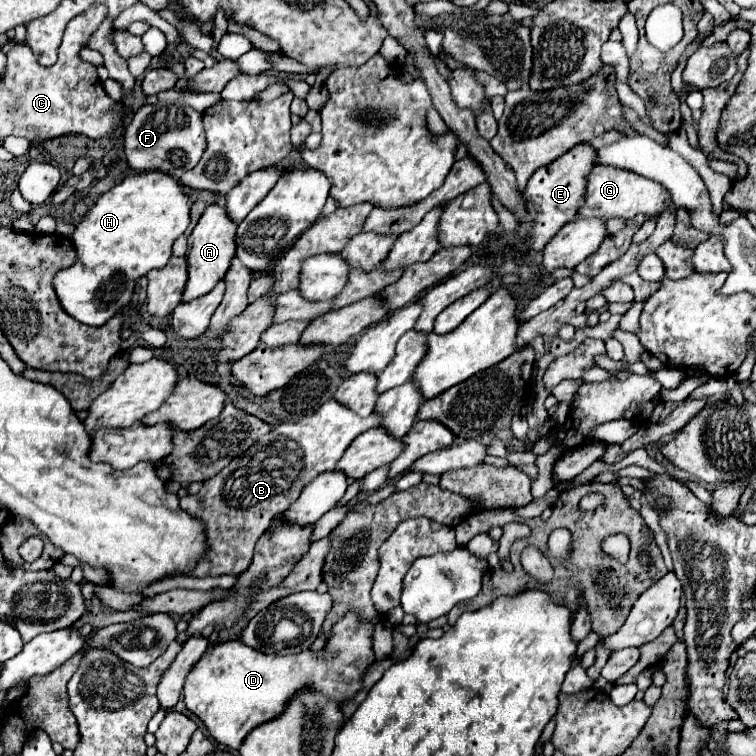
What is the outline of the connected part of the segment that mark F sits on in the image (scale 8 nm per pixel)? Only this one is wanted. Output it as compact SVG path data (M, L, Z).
M160 102L154 106L142 106L134 114L132 122L126 126L126 132L124 132L126 160L128 160L128 166L136 172L164 172L178 180L188 168L194 168L200 162L204 148L206 148L206 136L204 136L204 126L202 126L202 114L186 104L176 104L170 108L162 106Z

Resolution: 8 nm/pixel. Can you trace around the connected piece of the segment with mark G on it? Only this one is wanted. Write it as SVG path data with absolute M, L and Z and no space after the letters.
M596 166L592 168L588 176L588 186L584 192L584 204L580 206L578 216L580 218L600 218L600 220L610 220L610 218L622 218L630 220L636 214L654 214L664 208L664 200L670 196L670 192L644 176L638 176L634 172L626 172L620 168L610 168L610 166Z

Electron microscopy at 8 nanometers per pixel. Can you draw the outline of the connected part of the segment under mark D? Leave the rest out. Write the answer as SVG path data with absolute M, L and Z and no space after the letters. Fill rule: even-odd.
M346 612L344 618L332 626L320 654L310 650L288 656L262 654L238 640L208 648L202 660L198 660L186 676L184 704L204 722L210 738L232 750L240 750L244 736L248 736L252 728L280 716L288 700L304 688L324 692L324 696L338 706L354 698L354 694L362 690L366 668L376 660L372 650L372 634L380 620L382 616L376 616L376 620L360 620L356 612Z

